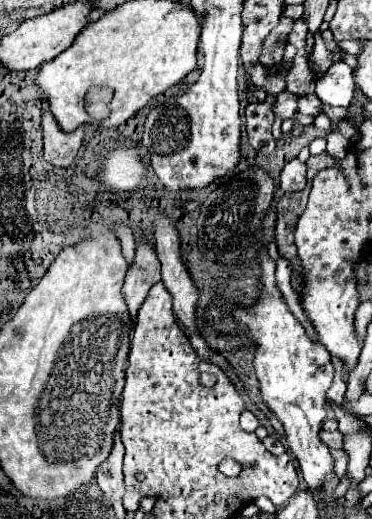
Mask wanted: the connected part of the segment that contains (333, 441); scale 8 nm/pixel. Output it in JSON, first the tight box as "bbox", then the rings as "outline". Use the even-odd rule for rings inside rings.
{"bbox":[321,430,343,448],"outline":[[[321,430],[321,440],[329,446],[329,448],[343,448],[343,434],[339,432],[339,430],[335,430],[335,432],[325,432],[325,430]]]}

